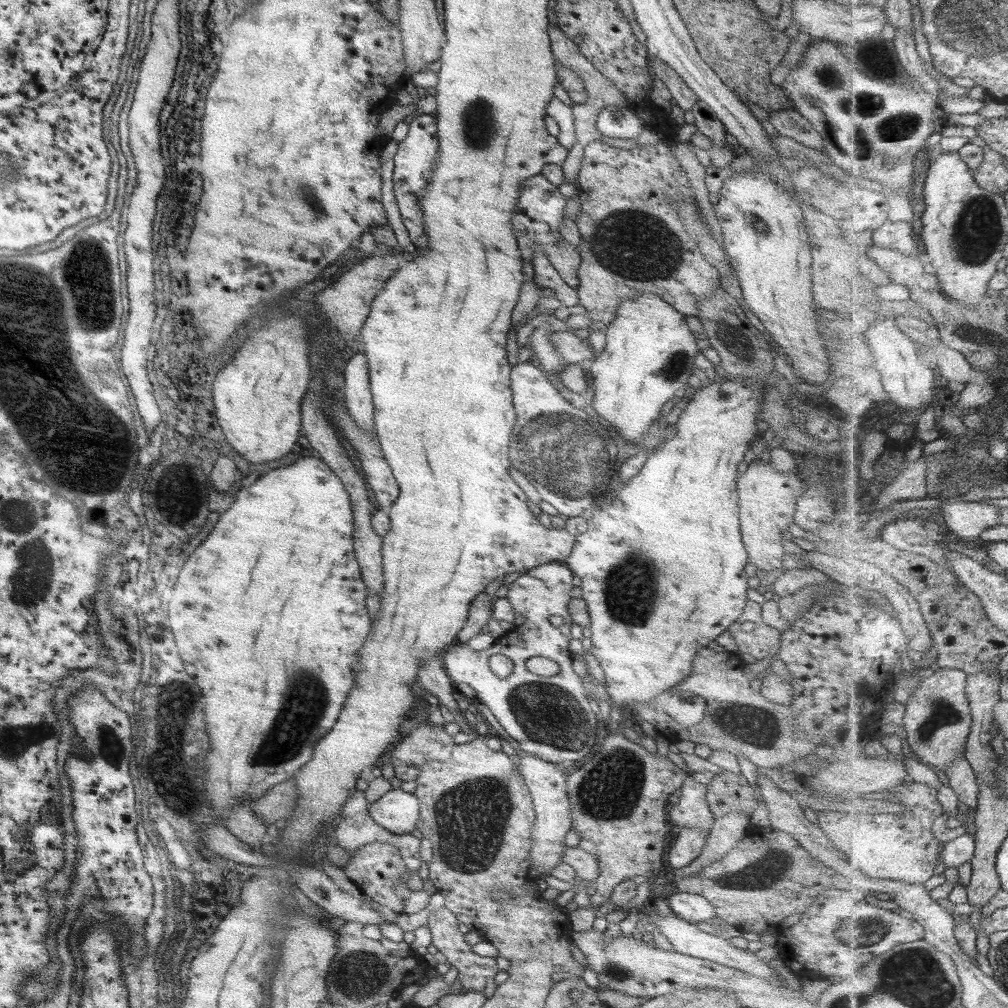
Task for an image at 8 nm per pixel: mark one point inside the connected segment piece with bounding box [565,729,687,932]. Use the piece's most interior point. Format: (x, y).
(617, 800)

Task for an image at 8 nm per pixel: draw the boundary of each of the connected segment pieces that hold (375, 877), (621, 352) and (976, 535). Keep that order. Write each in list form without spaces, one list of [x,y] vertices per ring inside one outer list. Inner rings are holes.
[[[370,842],[352,852],[341,870],[367,898],[371,898],[379,906],[389,908],[397,914],[403,912],[403,900],[397,898],[392,886],[395,881],[398,881],[400,874],[405,870],[405,866],[402,863],[399,851],[394,846],[381,842]]]
[[[633,295],[633,298],[621,302],[615,310],[615,319],[604,329],[605,346],[601,353],[585,364],[593,389],[593,398],[588,406],[633,446],[643,440],[649,425],[662,416],[662,405],[682,394],[687,385],[693,370],[693,357],[699,352],[699,347],[685,319],[684,315],[653,295]]]
[[[949,500],[943,504],[942,516],[946,528],[966,545],[979,542],[988,528],[1000,524],[1000,508],[977,501]]]

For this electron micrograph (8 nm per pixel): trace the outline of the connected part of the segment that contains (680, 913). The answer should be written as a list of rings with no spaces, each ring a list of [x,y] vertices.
[[[677,892],[666,899],[671,912],[691,924],[695,925],[697,922],[715,917],[711,903],[697,894]]]

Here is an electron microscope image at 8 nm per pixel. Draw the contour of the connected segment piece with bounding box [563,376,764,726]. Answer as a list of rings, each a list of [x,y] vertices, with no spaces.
[[[727,376],[726,379],[717,378],[709,386],[697,388],[691,400],[687,400],[687,403],[683,406],[679,419],[674,424],[677,428],[675,435],[672,438],[662,440],[657,447],[651,449],[651,455],[644,460],[639,472],[633,478],[626,480],[621,489],[614,491],[614,498],[612,498],[610,504],[593,507],[585,514],[587,528],[574,537],[571,553],[569,553],[569,557],[564,559],[564,565],[581,580],[580,599],[585,602],[589,617],[589,640],[592,644],[589,651],[593,658],[597,660],[604,675],[603,688],[607,693],[609,702],[616,708],[616,710],[611,710],[608,716],[611,718],[611,722],[615,722],[617,726],[623,724],[623,718],[631,713],[629,707],[632,704],[639,702],[643,704],[651,698],[659,696],[661,692],[673,688],[683,678],[687,678],[689,672],[691,672],[691,660],[693,660],[697,648],[711,646],[715,638],[741,614],[741,609],[747,602],[745,592],[747,592],[748,587],[748,576],[744,571],[747,562],[738,527],[736,477],[739,474],[737,464],[742,461],[745,450],[750,448],[753,440],[760,435],[757,427],[755,427],[755,420],[759,419],[757,412],[759,412],[759,400],[761,400],[763,385],[760,380]]]

